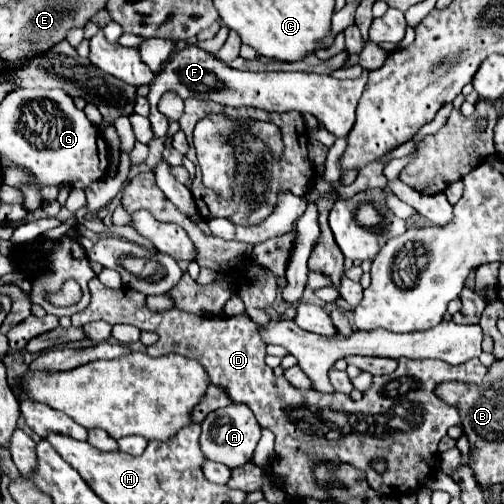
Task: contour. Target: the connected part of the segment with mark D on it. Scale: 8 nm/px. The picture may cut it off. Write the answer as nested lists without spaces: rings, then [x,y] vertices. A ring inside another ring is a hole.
[[[95,277],[89,281],[89,291],[91,291],[91,303],[85,311],[79,311],[71,317],[73,327],[83,327],[85,323],[91,321],[107,321],[109,325],[117,323],[127,323],[135,325],[141,331],[155,331],[159,335],[159,341],[147,349],[149,355],[167,355],[167,353],[177,353],[185,355],[191,359],[197,359],[205,371],[211,377],[211,383],[221,385],[233,403],[245,403],[249,409],[255,413],[257,421],[261,427],[267,427],[275,433],[275,455],[277,461],[271,463],[271,473],[275,477],[275,483],[289,495],[291,501],[301,503],[307,497],[315,497],[319,501],[325,499],[323,489],[317,485],[317,481],[311,477],[311,459],[333,459],[333,461],[347,461],[357,469],[363,469],[367,475],[369,485],[375,491],[381,491],[387,497],[395,497],[395,493],[407,493],[419,489],[429,475],[435,473],[437,461],[439,461],[439,441],[447,435],[447,429],[451,425],[459,425],[459,409],[443,403],[443,399],[437,397],[435,389],[441,383],[449,381],[459,381],[467,385],[479,385],[483,377],[487,375],[487,367],[479,363],[477,357],[469,359],[467,363],[461,365],[449,365],[445,361],[437,359],[423,359],[423,361],[413,361],[407,357],[399,359],[399,367],[381,377],[373,377],[371,389],[363,393],[361,401],[353,401],[345,393],[319,393],[319,391],[301,391],[289,385],[287,379],[277,379],[273,375],[273,369],[265,363],[265,343],[261,341],[257,333],[257,325],[247,317],[247,315],[233,315],[233,317],[213,317],[213,315],[193,315],[185,313],[179,309],[169,309],[163,313],[153,313],[145,305],[145,295],[137,293],[129,287],[119,287],[119,289],[109,289],[103,287],[103,283]],[[381,459],[385,463],[385,471],[379,473],[373,463]]]

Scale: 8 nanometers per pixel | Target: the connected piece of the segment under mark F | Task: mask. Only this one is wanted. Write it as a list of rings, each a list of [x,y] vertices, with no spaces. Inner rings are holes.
[[[187,43],[183,49],[175,51],[167,63],[167,69],[149,83],[147,101],[151,103],[149,121],[153,127],[155,137],[165,137],[169,129],[169,119],[163,119],[163,113],[159,111],[159,101],[165,93],[173,91],[181,99],[195,97],[195,99],[209,99],[221,105],[233,105],[233,107],[259,107],[265,111],[299,111],[299,113],[313,113],[327,131],[331,131],[335,137],[343,137],[351,131],[355,123],[355,107],[359,103],[359,97],[367,83],[367,69],[363,69],[361,77],[357,79],[331,79],[329,75],[315,75],[315,73],[285,73],[285,71],[269,71],[269,73],[253,73],[253,71],[241,71],[225,65],[225,61],[217,59],[209,51],[197,47],[195,43]]]

